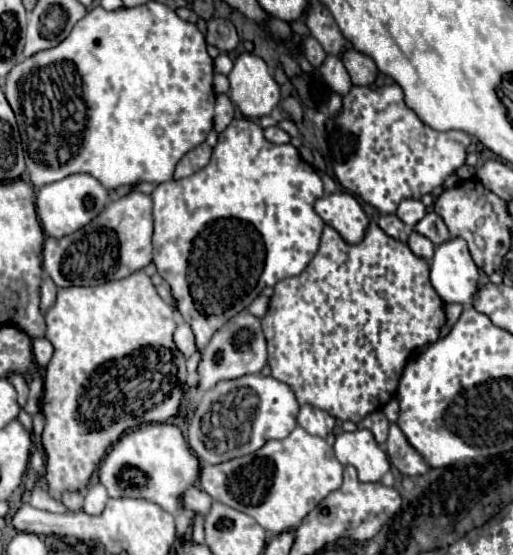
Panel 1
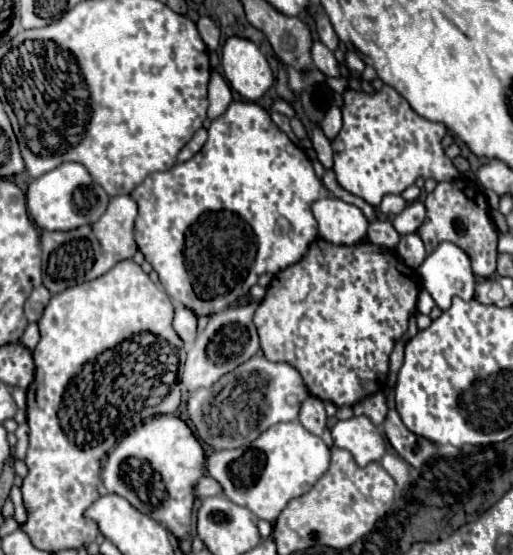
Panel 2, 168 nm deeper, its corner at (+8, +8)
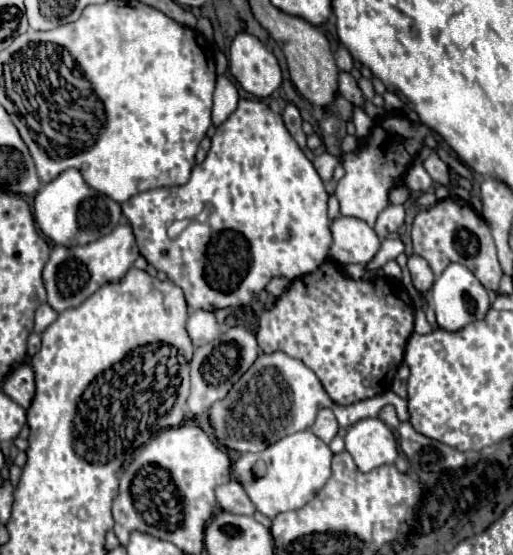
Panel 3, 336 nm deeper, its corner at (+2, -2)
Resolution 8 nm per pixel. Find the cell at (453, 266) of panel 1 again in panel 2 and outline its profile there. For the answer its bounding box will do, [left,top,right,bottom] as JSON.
[418,243,474,311]

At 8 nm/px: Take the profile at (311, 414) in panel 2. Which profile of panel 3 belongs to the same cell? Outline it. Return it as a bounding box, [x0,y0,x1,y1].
[312,409,338,443]

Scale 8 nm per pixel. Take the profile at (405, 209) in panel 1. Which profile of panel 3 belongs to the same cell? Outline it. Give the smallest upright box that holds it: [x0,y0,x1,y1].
[374,205,404,241]

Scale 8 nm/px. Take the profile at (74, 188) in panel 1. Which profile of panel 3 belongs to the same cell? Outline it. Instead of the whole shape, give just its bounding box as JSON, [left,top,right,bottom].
[34,169,122,247]

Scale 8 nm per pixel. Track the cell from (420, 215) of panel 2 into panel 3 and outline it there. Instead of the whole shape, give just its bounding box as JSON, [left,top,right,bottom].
[366,239,404,271]

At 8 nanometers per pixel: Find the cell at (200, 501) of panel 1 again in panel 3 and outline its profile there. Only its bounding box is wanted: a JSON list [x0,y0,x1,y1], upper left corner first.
[216,479,256,515]

